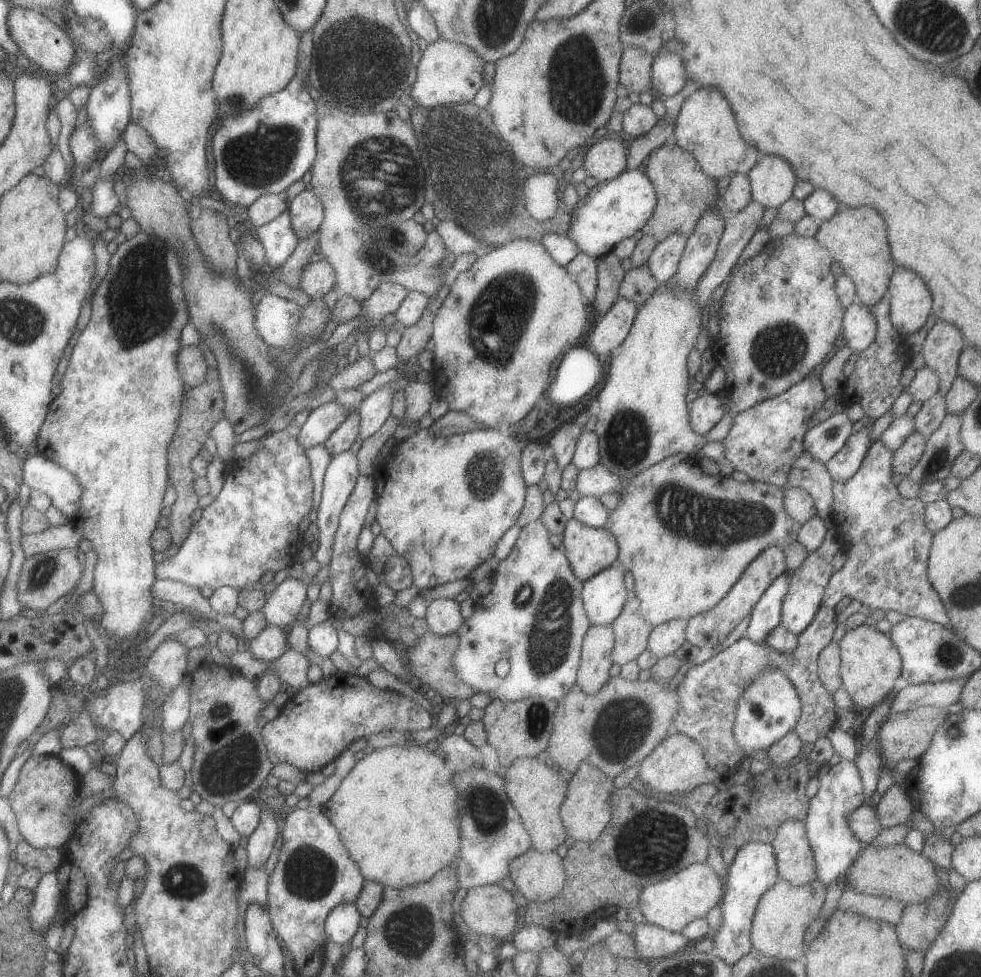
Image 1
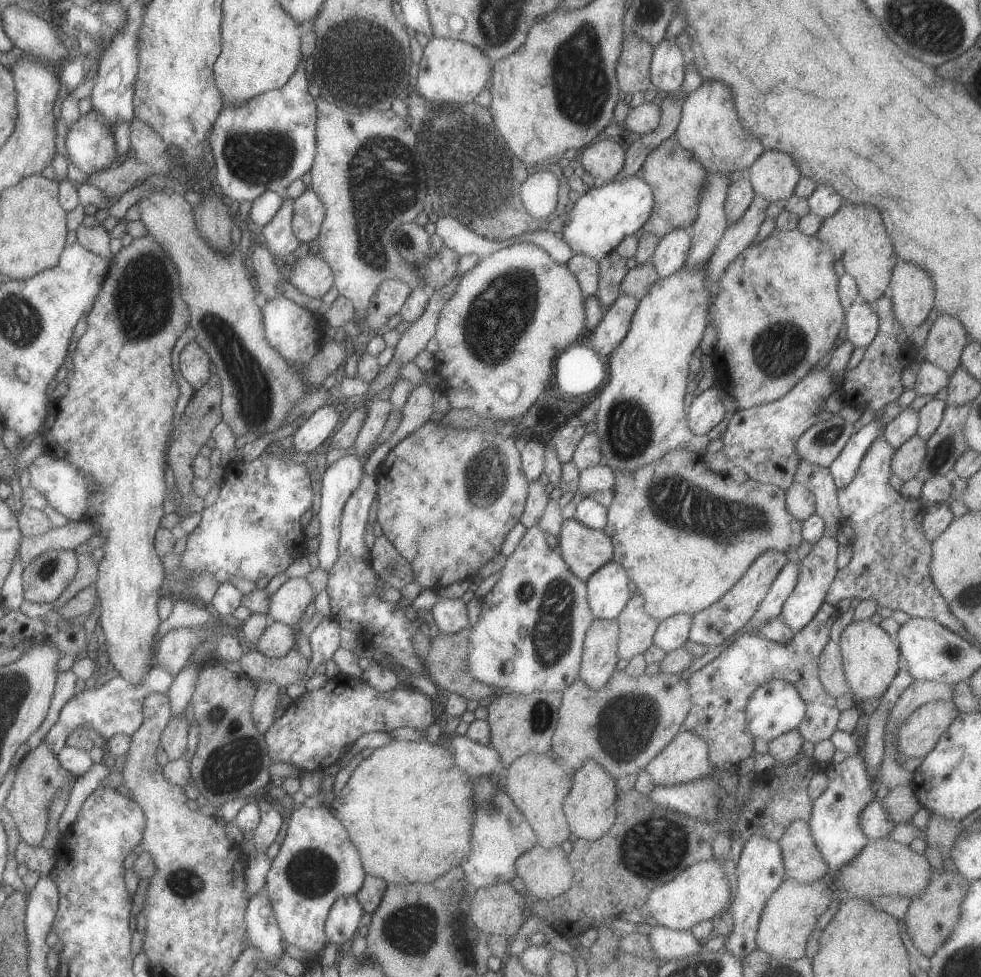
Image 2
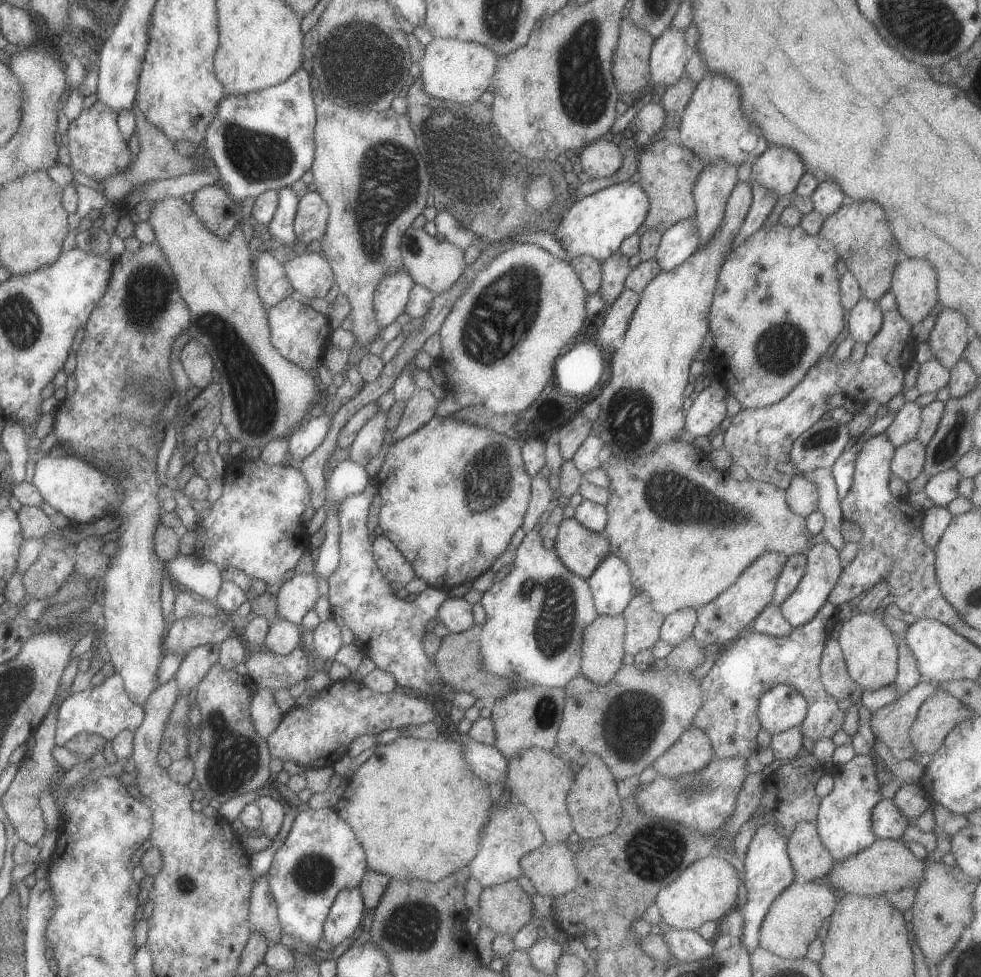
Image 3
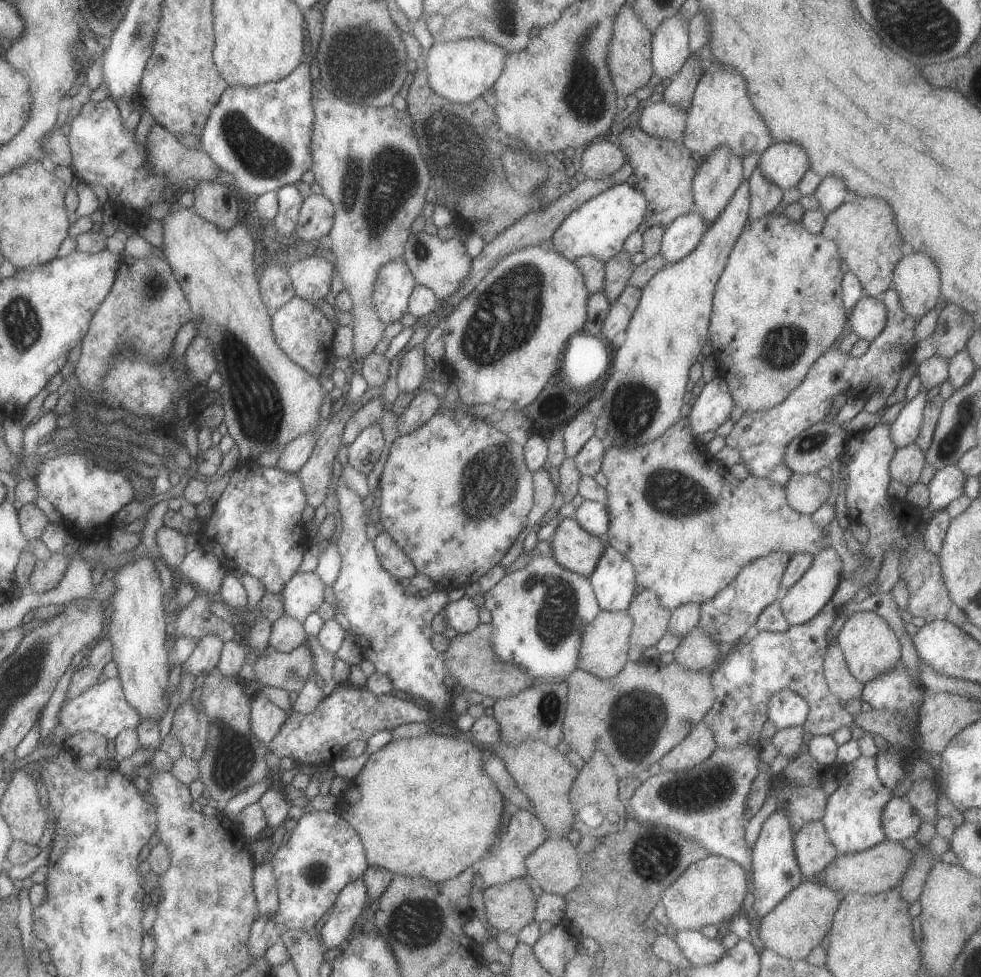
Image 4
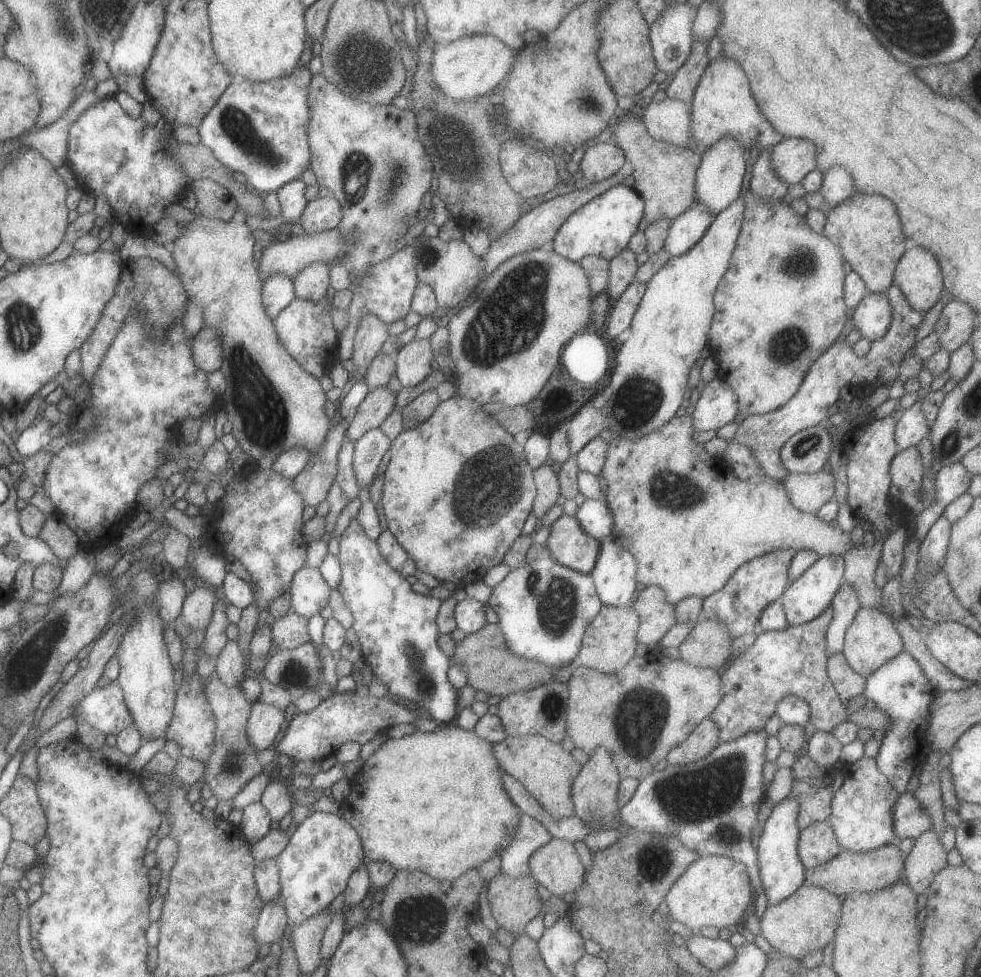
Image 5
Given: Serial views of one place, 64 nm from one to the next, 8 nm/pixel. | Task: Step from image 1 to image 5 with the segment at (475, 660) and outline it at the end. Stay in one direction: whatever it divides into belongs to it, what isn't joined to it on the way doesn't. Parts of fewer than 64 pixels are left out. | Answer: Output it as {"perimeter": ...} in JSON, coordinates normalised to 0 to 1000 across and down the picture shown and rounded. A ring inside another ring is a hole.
{"perimeter":[[[546,571],[533,580],[521,582],[502,603],[495,619],[508,628],[507,639],[522,669],[572,685],[591,667],[597,644],[615,618],[602,588],[583,583],[563,571]]]}

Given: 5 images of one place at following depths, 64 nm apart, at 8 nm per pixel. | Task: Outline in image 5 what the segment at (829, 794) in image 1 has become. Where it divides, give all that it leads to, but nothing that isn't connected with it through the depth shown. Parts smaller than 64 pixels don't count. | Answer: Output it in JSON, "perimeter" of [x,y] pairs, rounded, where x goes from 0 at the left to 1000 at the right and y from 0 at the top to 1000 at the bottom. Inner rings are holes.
{"perimeter":[[[879,775],[871,782],[864,782],[860,801],[856,809],[850,812],[848,819],[848,833],[844,842],[848,845],[854,864],[859,869],[869,872],[885,872],[898,866],[915,863],[915,856],[911,852],[911,821],[917,817],[917,812],[905,800],[892,776]]]}

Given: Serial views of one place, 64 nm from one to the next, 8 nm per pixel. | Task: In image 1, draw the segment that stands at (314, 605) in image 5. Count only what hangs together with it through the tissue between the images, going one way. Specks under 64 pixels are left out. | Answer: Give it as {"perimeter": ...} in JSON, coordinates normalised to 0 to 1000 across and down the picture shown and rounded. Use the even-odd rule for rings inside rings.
{"perimeter":[[[294,592],[273,608],[266,626],[273,640],[294,643],[308,626],[313,613],[313,600],[300,592]]]}

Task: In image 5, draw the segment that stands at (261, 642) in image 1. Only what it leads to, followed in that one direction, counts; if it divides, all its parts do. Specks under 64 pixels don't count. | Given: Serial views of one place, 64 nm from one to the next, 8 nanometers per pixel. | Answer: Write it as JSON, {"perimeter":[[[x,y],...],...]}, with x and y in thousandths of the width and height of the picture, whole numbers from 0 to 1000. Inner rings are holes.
{"perimeter":[[[294,627],[281,636],[274,636],[278,647],[280,664],[300,664],[317,656],[314,647],[314,634],[302,627]]]}

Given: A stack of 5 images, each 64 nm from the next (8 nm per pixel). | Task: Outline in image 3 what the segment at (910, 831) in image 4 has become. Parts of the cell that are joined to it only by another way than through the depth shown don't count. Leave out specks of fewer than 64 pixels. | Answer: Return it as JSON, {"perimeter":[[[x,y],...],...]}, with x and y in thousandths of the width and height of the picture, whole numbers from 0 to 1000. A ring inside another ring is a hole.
{"perimeter":[[[907,818],[895,821],[889,829],[889,845],[895,859],[919,860],[924,847],[931,843]]]}

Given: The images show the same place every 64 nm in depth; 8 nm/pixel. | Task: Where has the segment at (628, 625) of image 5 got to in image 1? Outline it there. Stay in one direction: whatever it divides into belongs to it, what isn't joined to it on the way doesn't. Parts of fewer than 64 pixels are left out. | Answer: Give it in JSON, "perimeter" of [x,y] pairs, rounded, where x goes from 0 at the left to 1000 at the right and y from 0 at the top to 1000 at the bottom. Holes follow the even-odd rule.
{"perimeter":[[[601,640],[592,665],[588,700],[595,710],[606,712],[621,697],[624,666],[627,660],[624,640]]]}

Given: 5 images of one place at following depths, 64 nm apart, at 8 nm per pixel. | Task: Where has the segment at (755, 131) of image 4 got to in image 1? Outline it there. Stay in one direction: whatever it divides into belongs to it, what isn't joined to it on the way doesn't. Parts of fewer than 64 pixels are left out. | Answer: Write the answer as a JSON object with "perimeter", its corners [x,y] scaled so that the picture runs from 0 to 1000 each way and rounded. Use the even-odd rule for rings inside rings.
{"perimeter":[[[712,89],[698,100],[688,124],[687,136],[690,141],[688,147],[706,158],[716,174],[729,185],[737,180],[761,179],[776,160],[771,149],[756,141],[746,111],[730,90]]]}

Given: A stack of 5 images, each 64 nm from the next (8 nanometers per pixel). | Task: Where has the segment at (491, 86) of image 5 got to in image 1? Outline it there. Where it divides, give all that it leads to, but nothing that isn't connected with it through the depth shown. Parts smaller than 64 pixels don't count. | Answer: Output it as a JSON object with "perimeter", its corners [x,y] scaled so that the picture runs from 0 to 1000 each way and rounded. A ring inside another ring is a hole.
{"perimeter":[[[446,39],[436,44],[425,67],[425,81],[420,88],[420,102],[430,111],[455,106],[480,105],[491,89],[493,61],[479,47]]]}

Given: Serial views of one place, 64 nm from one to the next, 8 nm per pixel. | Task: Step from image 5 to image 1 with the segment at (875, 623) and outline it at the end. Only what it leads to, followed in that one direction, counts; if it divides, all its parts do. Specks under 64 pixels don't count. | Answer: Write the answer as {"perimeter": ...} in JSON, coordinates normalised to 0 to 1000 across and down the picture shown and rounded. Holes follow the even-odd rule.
{"perimeter":[[[883,637],[864,645],[855,657],[857,665],[856,696],[858,704],[864,708],[871,726],[891,726],[899,719],[913,696],[918,692],[920,678],[905,648],[897,647],[891,639]]]}

